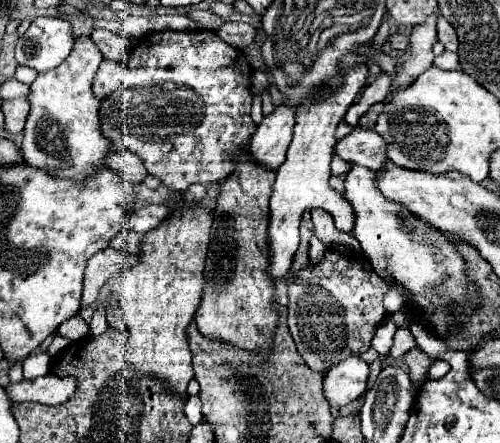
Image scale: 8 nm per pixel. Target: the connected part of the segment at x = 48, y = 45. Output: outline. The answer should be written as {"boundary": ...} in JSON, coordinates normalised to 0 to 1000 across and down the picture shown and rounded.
{"boundary":[[[76,38],[32,97],[32,142],[64,151],[76,165],[88,165],[116,151],[144,115],[144,102],[148,102],[148,84],[144,84],[144,56],[136,47],[120,38]]]}

